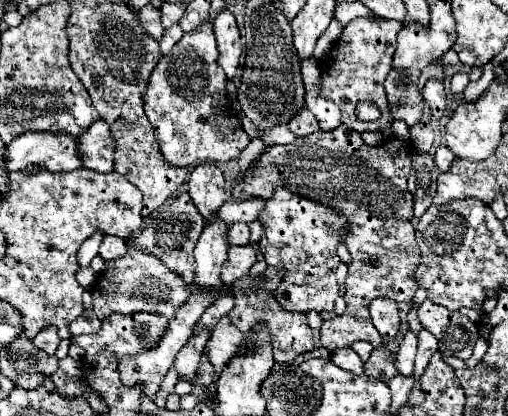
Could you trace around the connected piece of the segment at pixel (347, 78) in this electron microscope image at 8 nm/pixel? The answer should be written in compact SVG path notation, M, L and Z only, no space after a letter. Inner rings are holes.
M356 18L344 28L344 33L338 37L338 41L332 45L332 49L326 53L326 57L320 63L322 95L328 97L330 101L336 101L336 105L342 109L342 123L358 133L380 131L384 137L390 137L388 127L392 123L392 113L390 113L390 105L384 93L384 79L392 69L396 35L400 29L402 29L402 23L398 21L384 19L371 21L366 18ZM364 99L378 105L382 113L378 121L374 123L358 121L356 105Z

